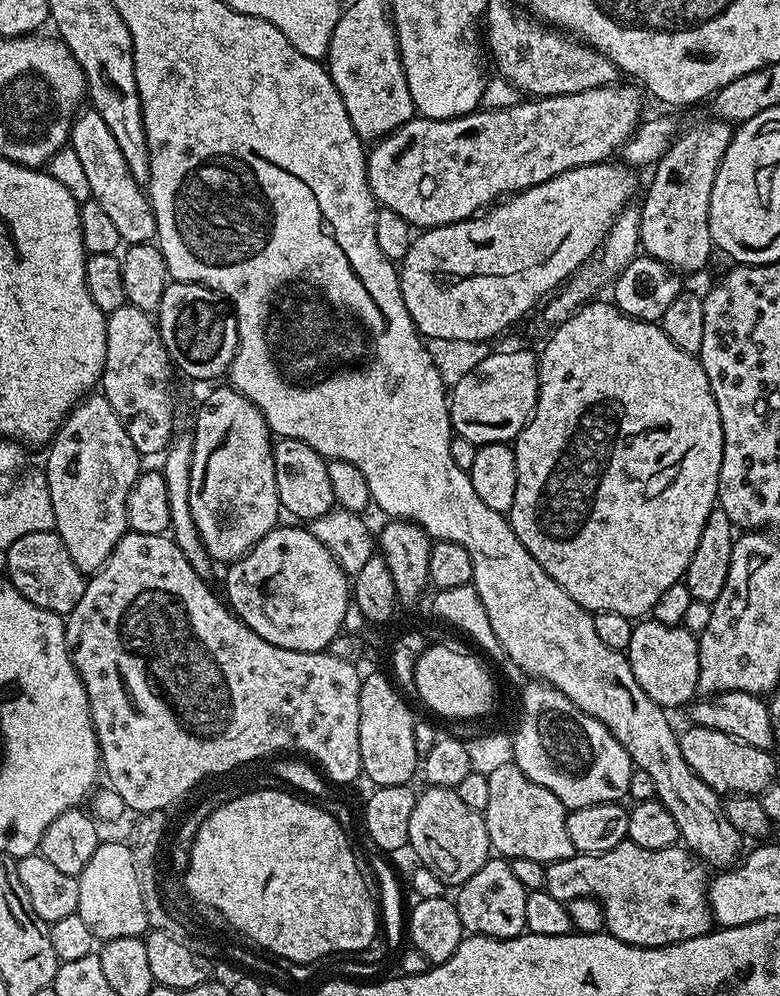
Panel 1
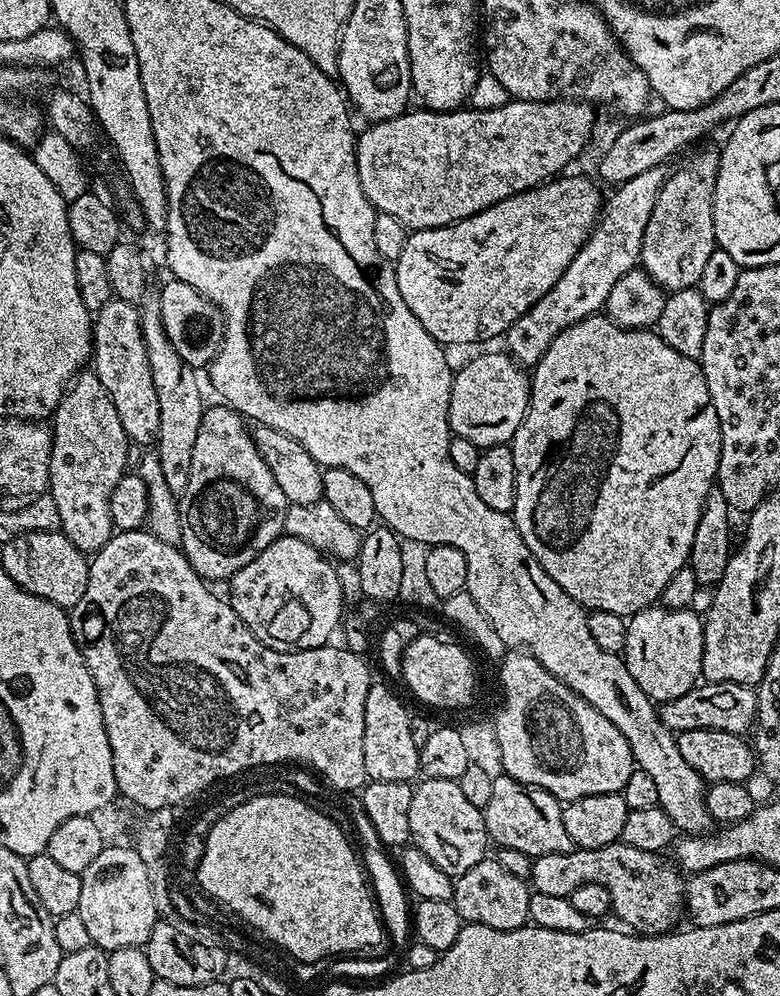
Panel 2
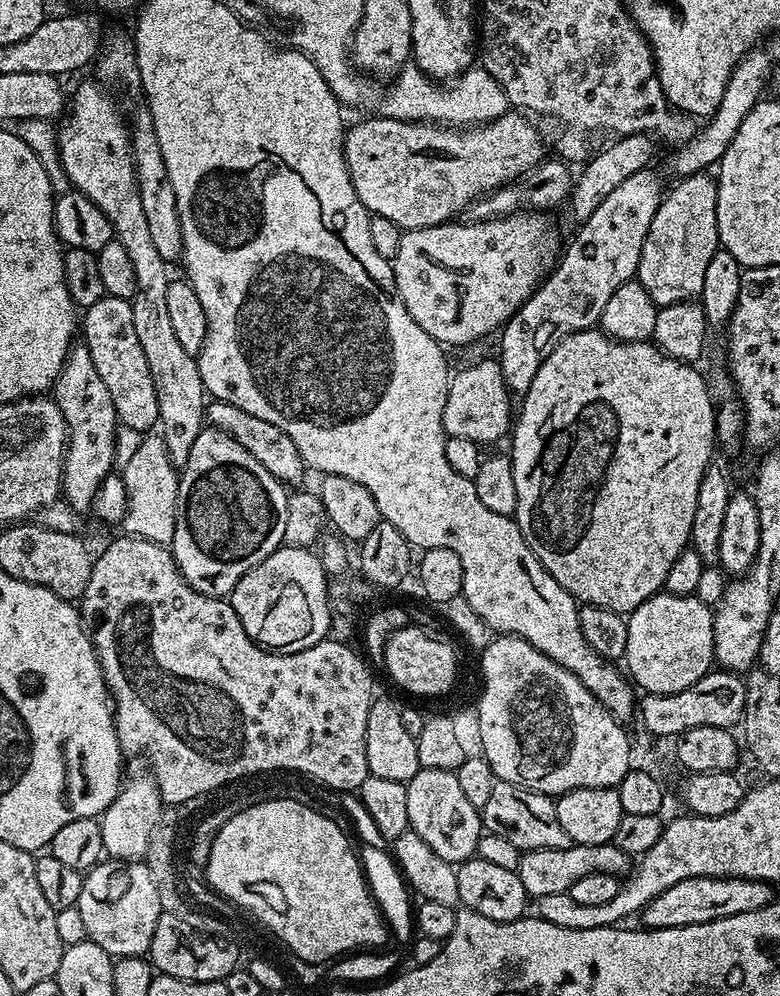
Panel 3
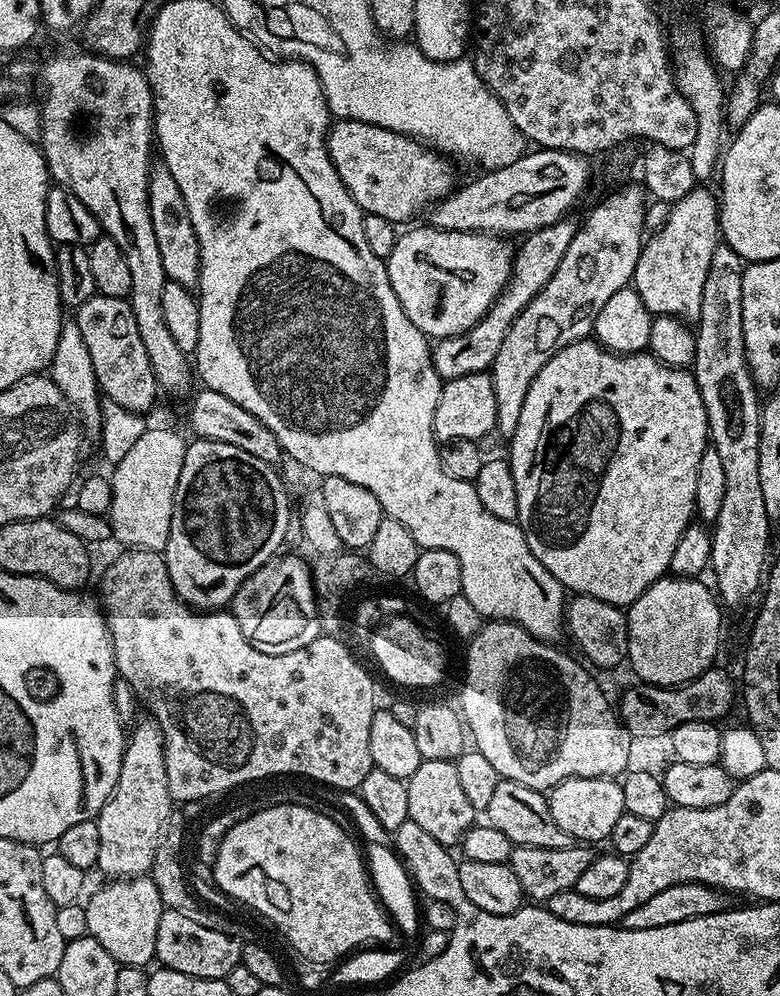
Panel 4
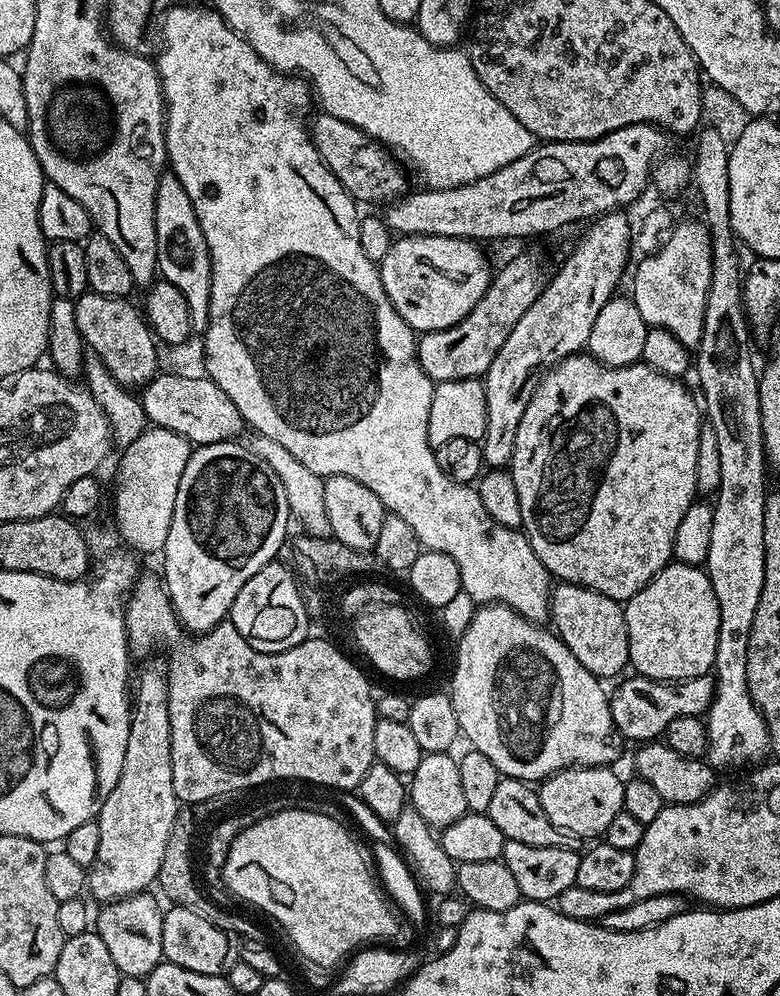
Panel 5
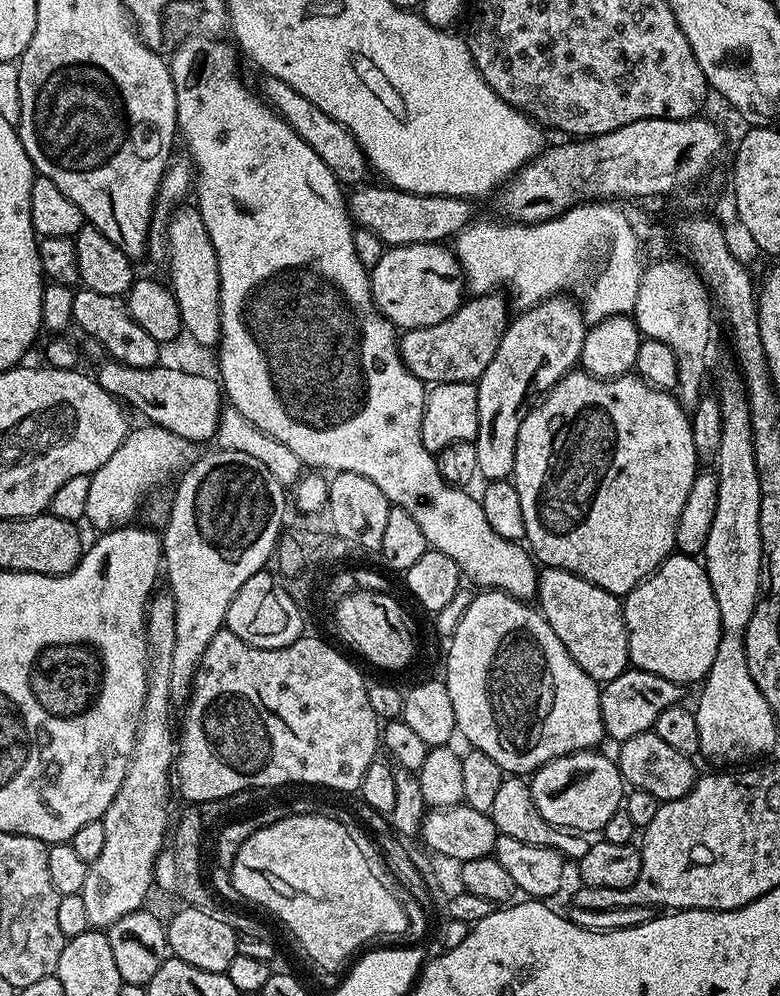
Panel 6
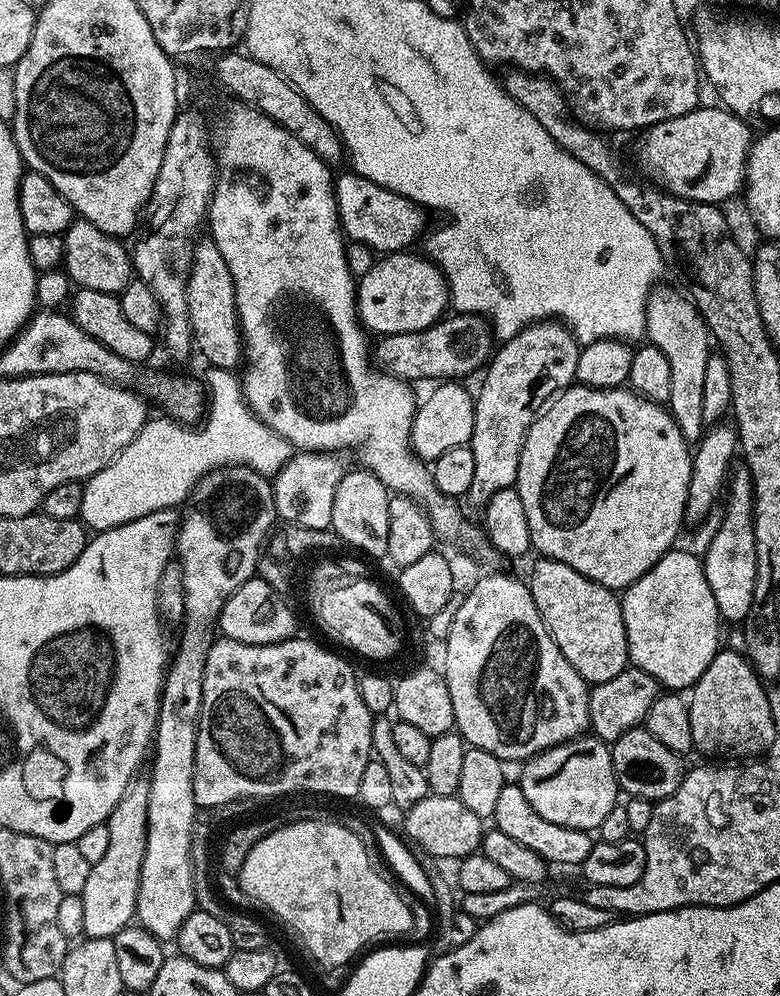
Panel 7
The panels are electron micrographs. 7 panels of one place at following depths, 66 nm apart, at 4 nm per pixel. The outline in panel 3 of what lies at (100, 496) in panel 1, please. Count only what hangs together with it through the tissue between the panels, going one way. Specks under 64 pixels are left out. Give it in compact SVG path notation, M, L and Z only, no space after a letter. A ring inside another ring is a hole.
M82 342L73 343L68 357L58 374L50 395L68 427L68 449L64 452L62 470L62 499L78 513L87 513L96 503L96 495L107 476L113 475L115 465L115 440L118 429L114 398L106 390L106 382L94 367L94 358Z

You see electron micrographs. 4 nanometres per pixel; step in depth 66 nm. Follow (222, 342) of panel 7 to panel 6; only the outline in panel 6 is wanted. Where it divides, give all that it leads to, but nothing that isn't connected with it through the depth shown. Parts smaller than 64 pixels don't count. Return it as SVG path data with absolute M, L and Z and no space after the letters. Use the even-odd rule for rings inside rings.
M180 206L166 221L166 249L170 287L178 302L181 329L196 344L215 349L220 342L220 279L218 254L206 234L206 222L194 206Z

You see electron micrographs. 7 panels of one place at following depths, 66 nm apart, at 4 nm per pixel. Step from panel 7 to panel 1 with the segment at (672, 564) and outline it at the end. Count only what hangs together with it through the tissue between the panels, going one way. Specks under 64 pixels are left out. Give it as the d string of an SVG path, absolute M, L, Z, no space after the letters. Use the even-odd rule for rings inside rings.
M648 618L637 623L630 634L630 646L626 653L630 670L634 670L638 686L642 686L649 698L665 710L680 708L684 703L687 705L698 692L700 642L686 629L684 626L666 626Z

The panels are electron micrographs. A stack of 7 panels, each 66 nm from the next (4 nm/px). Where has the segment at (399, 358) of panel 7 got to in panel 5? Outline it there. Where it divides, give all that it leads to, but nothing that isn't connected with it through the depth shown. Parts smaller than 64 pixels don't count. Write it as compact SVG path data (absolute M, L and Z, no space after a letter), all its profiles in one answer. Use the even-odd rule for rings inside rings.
M532 252L516 256L504 264L501 272L493 275L486 294L478 298L474 310L454 326L446 330L423 333L416 341L416 357L422 370L433 382L442 380L475 380L483 377L494 354L502 350L502 342L510 338L510 330L518 326L522 314L534 306L538 294L546 283L546 272L540 260Z

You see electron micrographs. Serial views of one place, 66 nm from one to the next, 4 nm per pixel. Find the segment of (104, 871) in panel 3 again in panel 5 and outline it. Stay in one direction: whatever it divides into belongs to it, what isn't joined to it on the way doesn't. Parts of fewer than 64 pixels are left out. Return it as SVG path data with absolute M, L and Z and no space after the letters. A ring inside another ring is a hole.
M140 893L125 900L115 901L101 907L94 916L94 931L102 938L114 966L121 976L146 978L163 961L162 918L163 909L159 908L153 893Z

